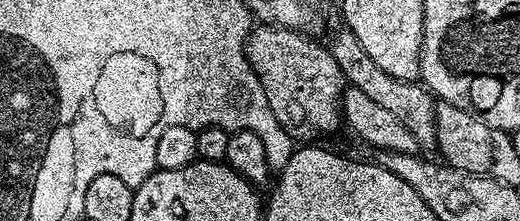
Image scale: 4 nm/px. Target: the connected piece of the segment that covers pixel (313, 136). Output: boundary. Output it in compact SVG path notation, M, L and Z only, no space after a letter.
M262 24L250 29L249 39L245 41L245 59L251 64L259 84L263 84L263 93L267 96L267 104L271 104L271 112L275 112L275 120L283 124L283 132L301 144L312 143L320 139L317 138L320 134L333 134L343 126L341 96L345 93L347 83L328 45L320 46L315 41L306 33Z

